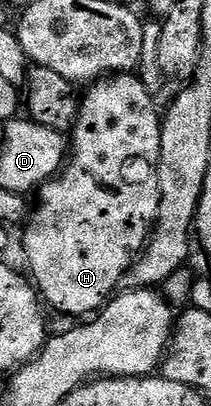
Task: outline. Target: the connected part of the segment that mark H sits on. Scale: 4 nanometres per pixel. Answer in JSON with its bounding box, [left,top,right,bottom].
[23,74,163,318]

